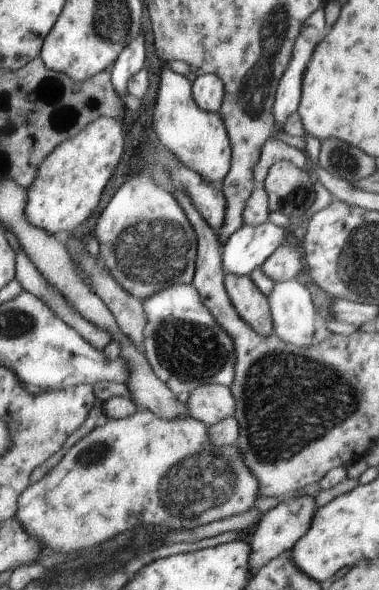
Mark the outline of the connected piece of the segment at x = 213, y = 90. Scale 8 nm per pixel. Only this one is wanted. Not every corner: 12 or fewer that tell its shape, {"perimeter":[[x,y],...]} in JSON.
{"perimeter":[[214,74],[192,84],[194,101],[202,110],[218,113],[225,96]]}

